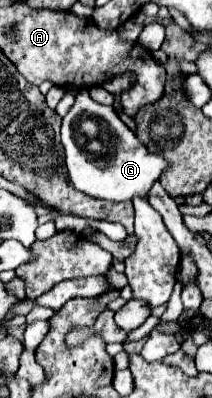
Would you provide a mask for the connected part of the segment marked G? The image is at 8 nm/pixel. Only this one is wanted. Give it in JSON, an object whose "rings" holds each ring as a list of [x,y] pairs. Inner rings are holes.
{"rings":[[[87,91],[77,93],[75,105],[63,117],[61,143],[65,149],[65,165],[73,187],[95,199],[131,201],[133,197],[147,197],[153,183],[159,181],[159,177],[169,169],[169,161],[157,153],[151,153],[137,139],[137,135],[119,119],[113,107],[95,103]],[[93,139],[101,141],[109,149],[109,153],[93,155],[87,149],[87,143]]]}

